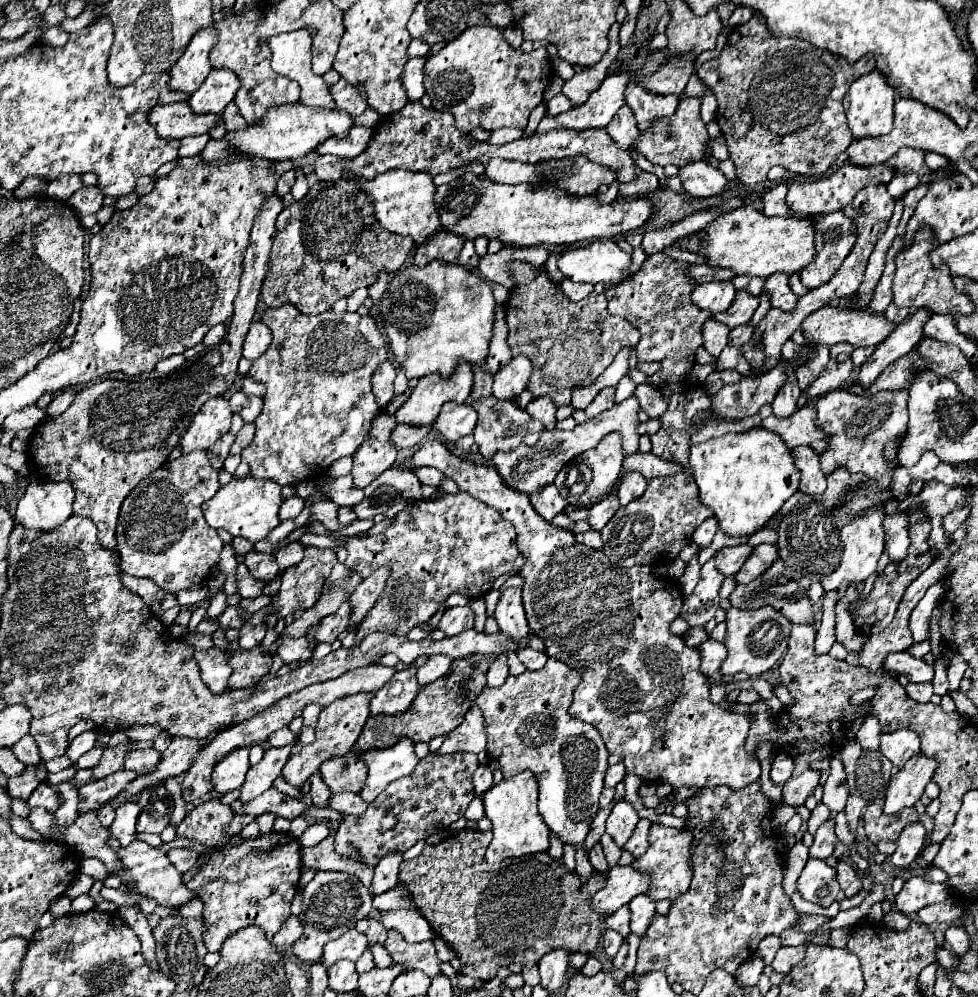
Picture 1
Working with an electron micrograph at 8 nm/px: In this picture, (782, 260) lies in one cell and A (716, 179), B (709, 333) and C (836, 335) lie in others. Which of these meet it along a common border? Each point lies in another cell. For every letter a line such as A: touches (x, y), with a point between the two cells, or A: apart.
A: apart
B: apart
C: apart

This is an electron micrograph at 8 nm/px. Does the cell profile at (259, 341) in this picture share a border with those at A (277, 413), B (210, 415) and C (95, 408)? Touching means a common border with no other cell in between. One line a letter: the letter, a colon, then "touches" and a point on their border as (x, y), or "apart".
A: touches (271, 339)
B: apart
C: touches (244, 339)

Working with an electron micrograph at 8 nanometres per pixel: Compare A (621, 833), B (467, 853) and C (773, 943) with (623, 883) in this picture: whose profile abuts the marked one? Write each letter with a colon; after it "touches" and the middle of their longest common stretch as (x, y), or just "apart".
A: apart
B: touches (593, 895)
C: apart

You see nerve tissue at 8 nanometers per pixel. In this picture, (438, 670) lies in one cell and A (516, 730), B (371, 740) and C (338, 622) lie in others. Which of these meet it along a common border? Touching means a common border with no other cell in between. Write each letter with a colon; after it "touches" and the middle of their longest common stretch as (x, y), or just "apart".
A: apart
B: touches (438, 678)
C: apart

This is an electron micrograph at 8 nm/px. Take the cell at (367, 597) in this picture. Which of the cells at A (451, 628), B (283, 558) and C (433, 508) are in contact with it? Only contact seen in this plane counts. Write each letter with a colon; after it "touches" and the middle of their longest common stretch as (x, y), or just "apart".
A: apart
B: apart
C: touches (380, 592)

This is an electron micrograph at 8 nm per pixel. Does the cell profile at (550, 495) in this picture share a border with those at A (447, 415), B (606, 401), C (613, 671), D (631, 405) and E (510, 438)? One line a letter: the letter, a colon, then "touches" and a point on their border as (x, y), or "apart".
A: apart
B: apart
C: touches (537, 511)
D: touches (542, 489)
E: apart

